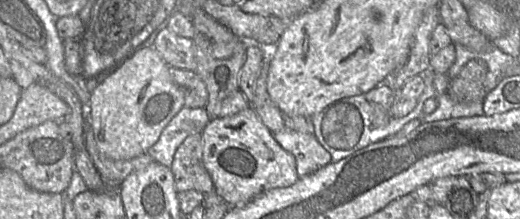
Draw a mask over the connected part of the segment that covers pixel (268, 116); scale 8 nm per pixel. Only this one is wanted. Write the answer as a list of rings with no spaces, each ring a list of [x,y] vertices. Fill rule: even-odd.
[[[271,54],[262,62],[257,82],[256,101],[250,105],[257,113],[263,124],[274,134],[285,129],[284,114],[273,102],[267,91],[267,78],[269,74]]]

